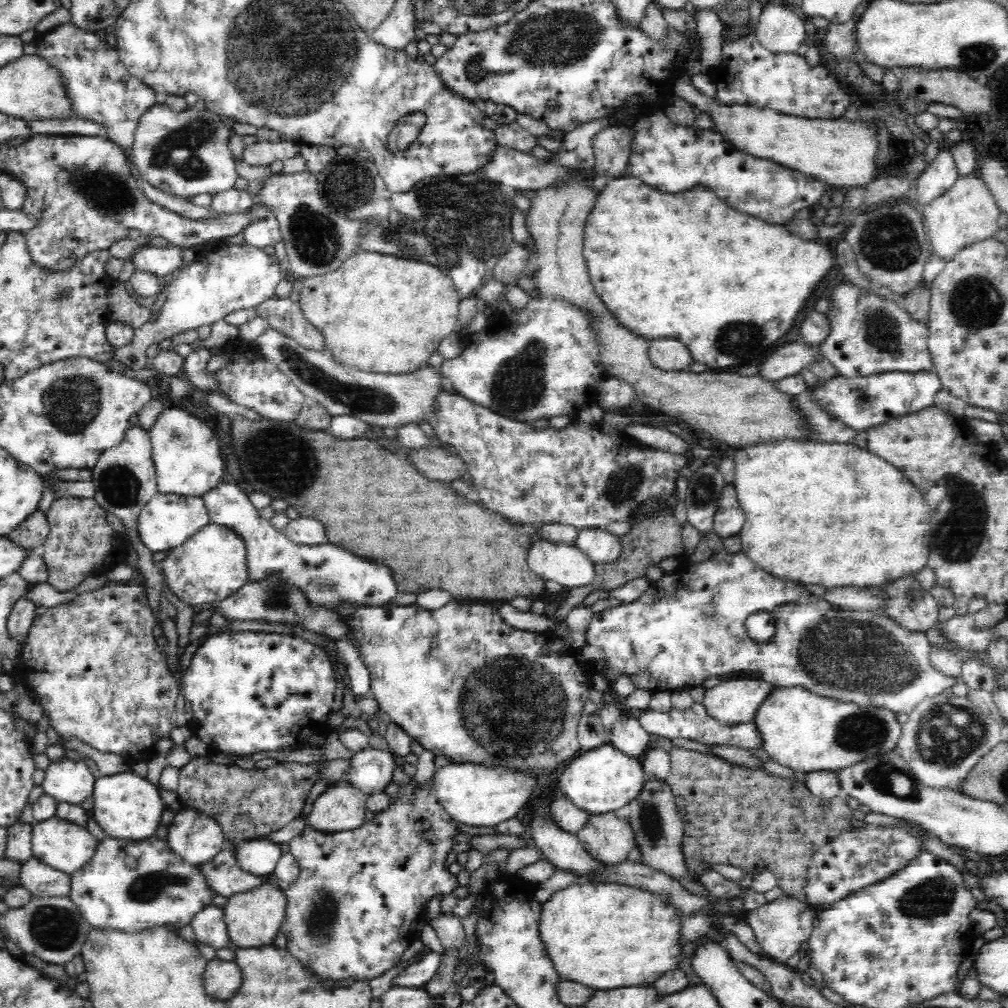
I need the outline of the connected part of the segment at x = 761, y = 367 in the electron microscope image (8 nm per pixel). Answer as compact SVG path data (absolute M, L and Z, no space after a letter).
M794 341L780 347L780 350L772 351L772 354L768 354L768 358L764 358L764 362L760 362L758 365L757 375L760 378L768 378L768 381L779 381L783 378L794 376L802 370L802 368L808 368L808 364L818 356L812 348L808 347L806 343L800 341Z

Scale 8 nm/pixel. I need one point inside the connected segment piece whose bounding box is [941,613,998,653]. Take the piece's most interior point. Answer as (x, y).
(962, 630)

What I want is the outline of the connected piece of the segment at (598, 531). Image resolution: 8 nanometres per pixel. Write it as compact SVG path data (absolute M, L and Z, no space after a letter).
M580 528L576 532L574 546L578 547L593 563L612 563L620 557L618 536L605 528Z

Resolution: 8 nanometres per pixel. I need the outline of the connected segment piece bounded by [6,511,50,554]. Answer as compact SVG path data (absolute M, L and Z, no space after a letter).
M34 511L20 526L17 526L6 537L22 547L26 554L39 552L48 538L50 529L46 515L42 511Z

